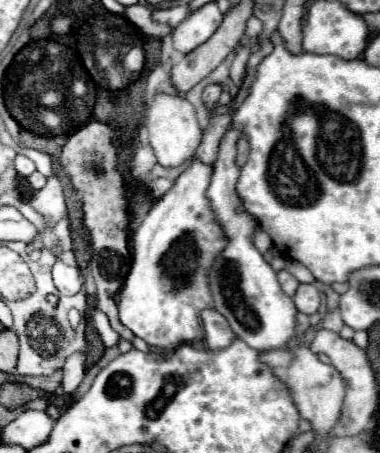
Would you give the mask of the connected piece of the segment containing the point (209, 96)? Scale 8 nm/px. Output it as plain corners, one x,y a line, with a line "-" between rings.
213,83
213,85
207,85
207,87
205,87
205,91
203,91
203,101
205,101
205,105
207,105
207,109
209,109
209,111
213,111
213,105
217,103
217,99
219,99
221,91
223,91
223,87
221,87
221,85
217,85
217,83

